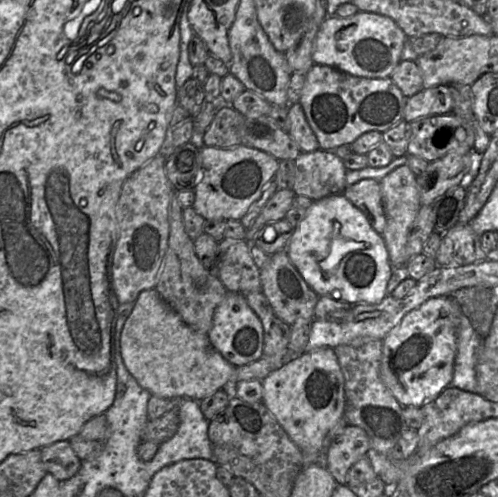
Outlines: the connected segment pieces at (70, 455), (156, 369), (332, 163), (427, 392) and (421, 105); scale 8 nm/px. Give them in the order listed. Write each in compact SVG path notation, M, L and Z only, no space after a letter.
M69 440L54 442L41 448L40 452L47 473L59 481L73 477L82 464L82 460L72 449Z
M152 288L140 292L120 337L120 355L129 373L151 396L201 401L231 386L236 367L212 346L208 334L189 327Z
M334 151L301 152L294 160L292 192L313 201L343 193L346 188L344 161Z
M452 296L431 298L406 314L383 339L382 379L403 407L422 407L451 386L461 311L462 308Z
M438 85L431 88L423 88L405 101L403 120L410 123L414 120L431 115L447 114L452 112L455 102L453 87L450 85Z

